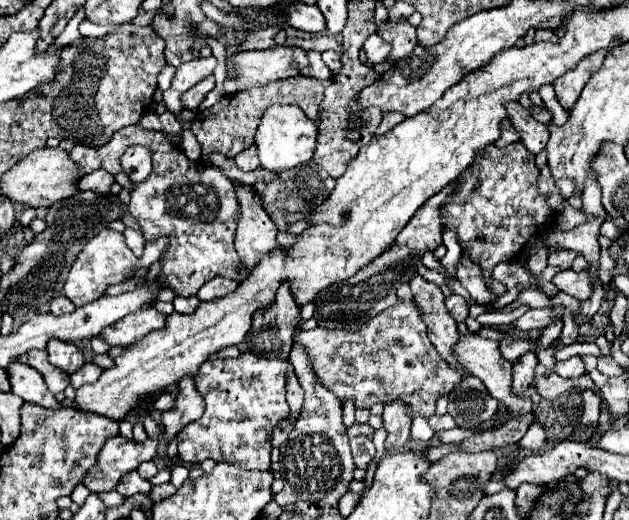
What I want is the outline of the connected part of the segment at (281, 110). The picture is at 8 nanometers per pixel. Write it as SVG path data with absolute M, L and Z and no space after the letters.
M275 104L267 108L255 134L259 162L263 168L271 172L283 172L283 170L295 168L297 164L309 162L313 158L315 144L317 144L317 126L305 116L305 112L299 106Z

